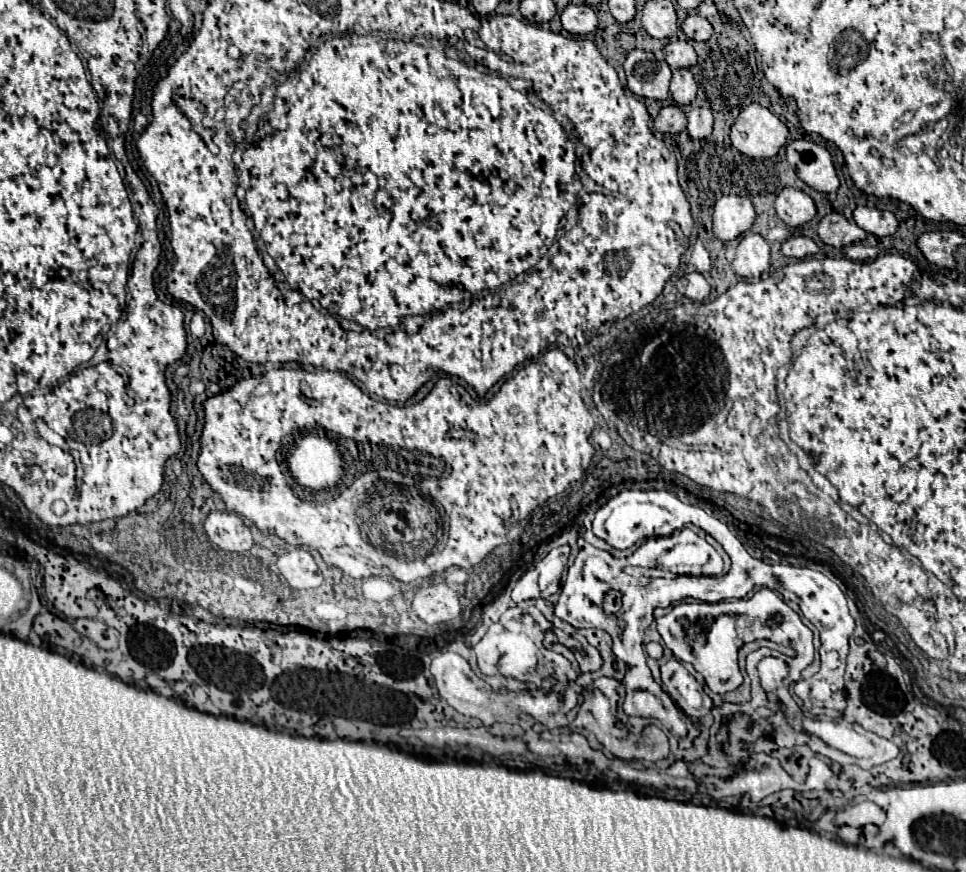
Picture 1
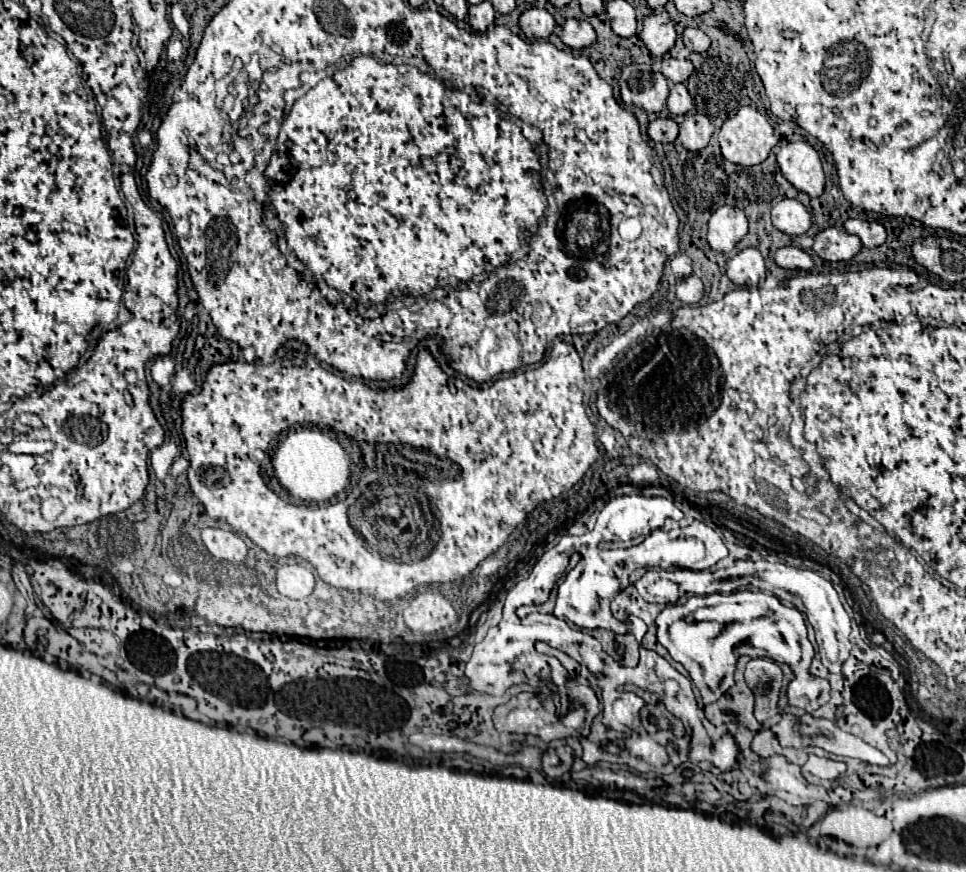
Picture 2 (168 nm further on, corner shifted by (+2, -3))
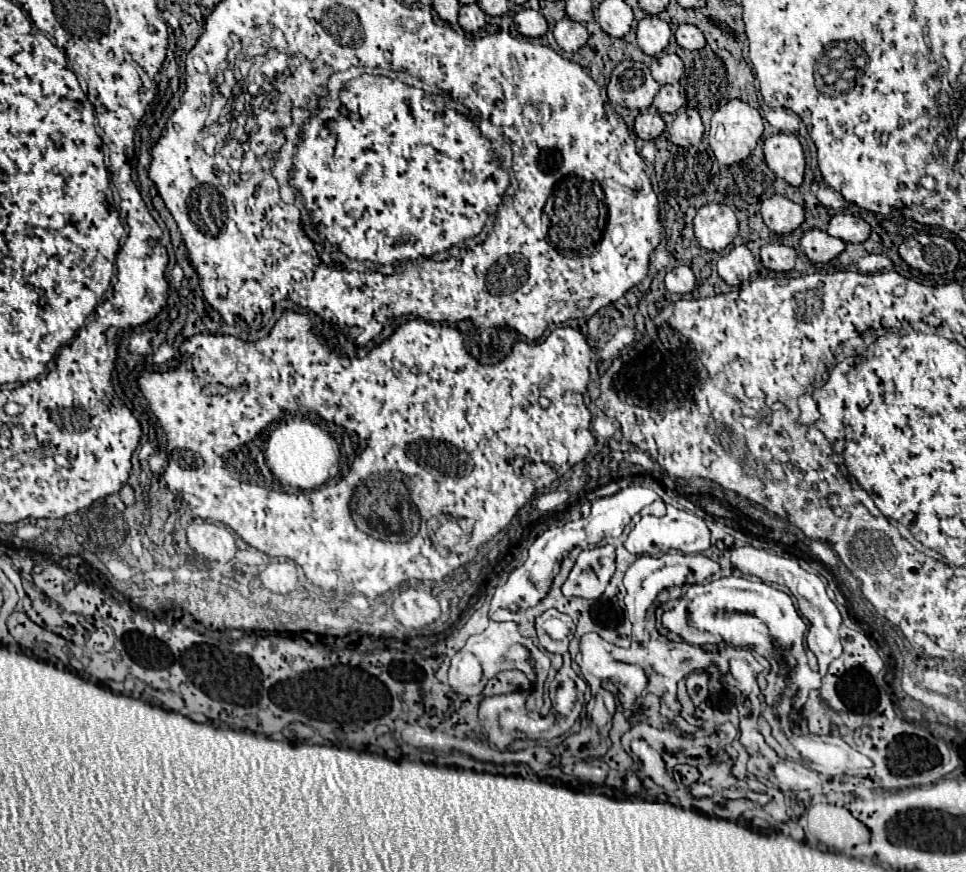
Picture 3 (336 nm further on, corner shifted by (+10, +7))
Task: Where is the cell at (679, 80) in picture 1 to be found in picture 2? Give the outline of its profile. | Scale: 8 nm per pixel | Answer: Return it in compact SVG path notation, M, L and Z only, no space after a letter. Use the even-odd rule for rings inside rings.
M673 84L671 86L671 94L667 98L667 110L673 116L687 114L687 112L693 110L693 100L691 100L685 84Z

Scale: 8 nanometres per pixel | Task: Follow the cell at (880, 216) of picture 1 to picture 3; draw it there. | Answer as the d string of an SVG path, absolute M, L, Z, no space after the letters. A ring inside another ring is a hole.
M835 214L829 222L827 232L835 238L841 238L843 242L859 244L859 242L865 242L869 238L871 226L863 218L857 218L851 214Z

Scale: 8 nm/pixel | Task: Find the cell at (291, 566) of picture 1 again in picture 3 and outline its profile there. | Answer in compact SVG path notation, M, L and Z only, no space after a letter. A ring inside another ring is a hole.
M273 560L263 572L261 572L261 582L265 588L279 592L279 594L289 594L291 590L297 588L297 566L291 560Z

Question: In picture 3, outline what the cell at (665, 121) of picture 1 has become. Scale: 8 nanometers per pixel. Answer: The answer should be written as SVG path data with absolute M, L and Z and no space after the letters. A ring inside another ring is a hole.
M639 114L635 120L635 134L643 140L653 140L665 130L665 122L659 114Z

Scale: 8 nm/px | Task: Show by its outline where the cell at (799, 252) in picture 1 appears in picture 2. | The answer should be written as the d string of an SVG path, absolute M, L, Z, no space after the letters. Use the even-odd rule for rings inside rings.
M785 246L785 248L779 248L773 256L775 264L785 268L785 270L803 270L803 272L809 272L813 268L813 260L811 256L801 250L801 248L795 248L795 246Z

